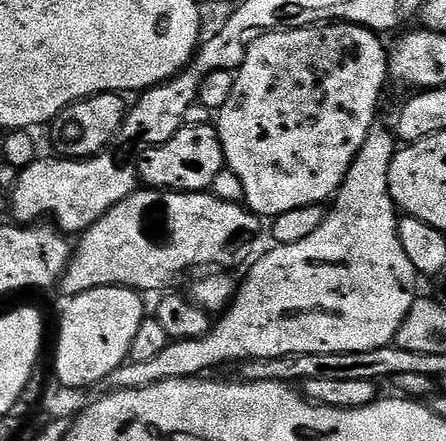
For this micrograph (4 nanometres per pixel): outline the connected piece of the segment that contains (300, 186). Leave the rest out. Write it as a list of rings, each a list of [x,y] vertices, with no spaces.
[[[330,22],[312,28],[278,28],[272,32],[260,33],[248,41],[243,62],[233,78],[231,98],[227,98],[227,102],[223,102],[223,106],[216,113],[215,127],[219,134],[219,142],[223,146],[226,165],[239,177],[239,182],[243,182],[243,203],[250,212],[262,218],[272,218],[279,214],[287,214],[287,210],[297,210],[299,206],[322,205],[336,197],[363,142],[367,142],[367,134],[378,119],[377,107],[381,104],[381,91],[385,88],[385,80],[390,79],[389,52],[381,45],[381,40],[382,37],[378,33],[366,28],[364,24]]]

